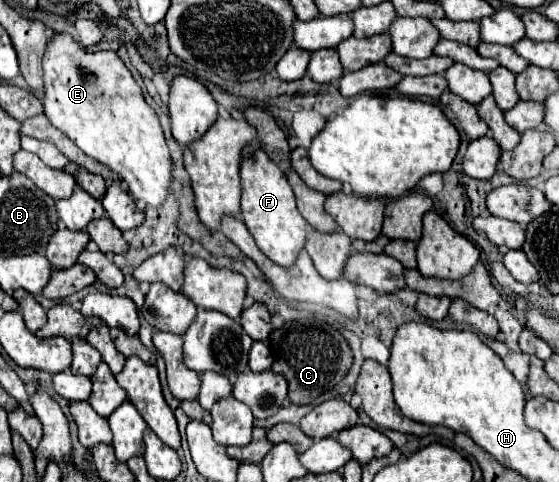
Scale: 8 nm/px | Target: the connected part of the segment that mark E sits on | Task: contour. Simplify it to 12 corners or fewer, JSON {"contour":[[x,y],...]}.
{"contour":[[66,32],[42,58],[44,114],[160,206],[158,116],[112,50]]}

